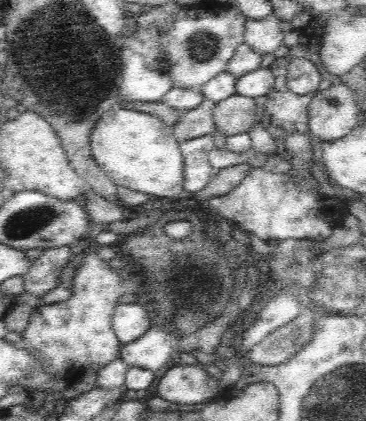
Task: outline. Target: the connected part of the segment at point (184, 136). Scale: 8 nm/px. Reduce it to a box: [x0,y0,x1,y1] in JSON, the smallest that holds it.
[172,98,217,141]

